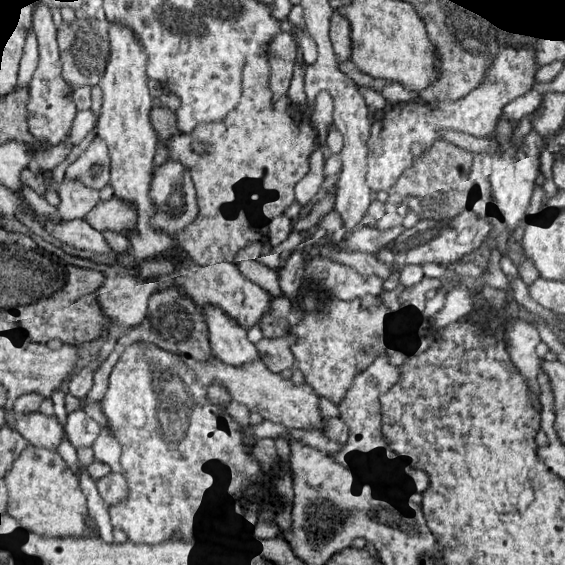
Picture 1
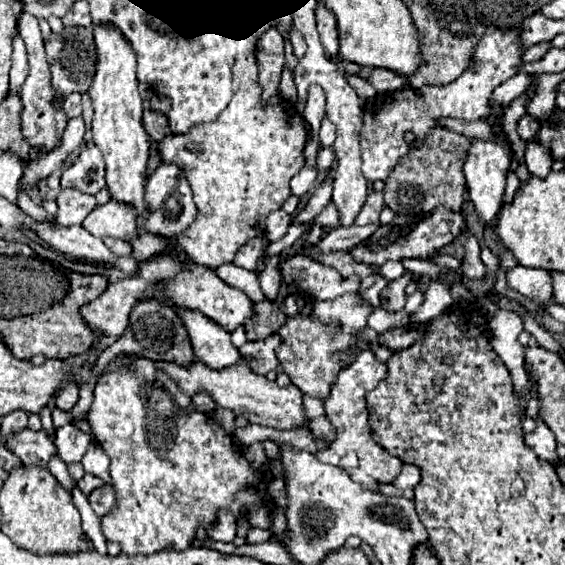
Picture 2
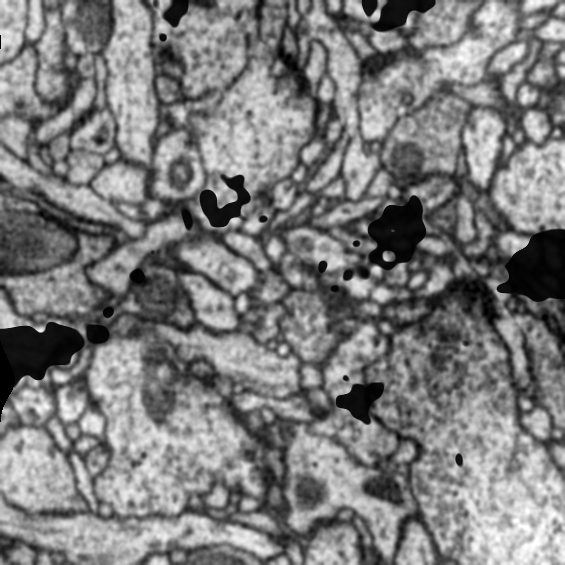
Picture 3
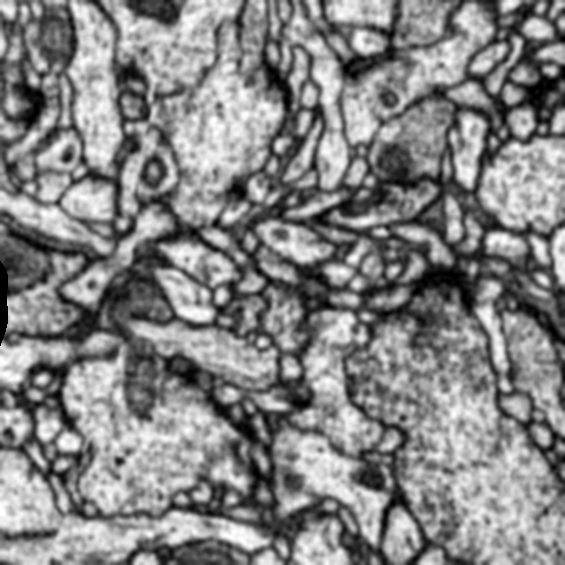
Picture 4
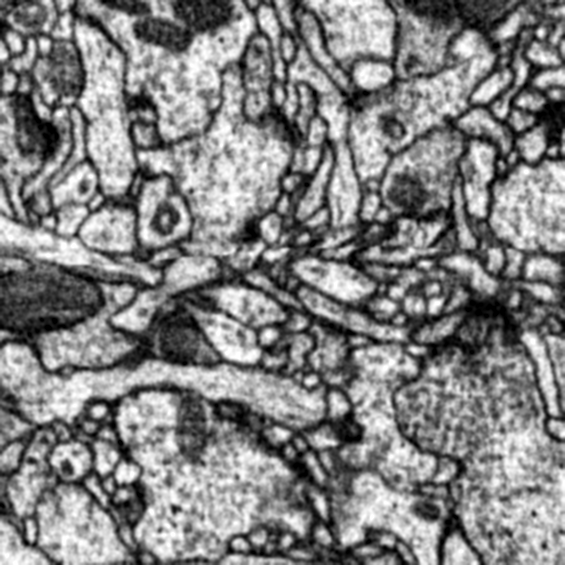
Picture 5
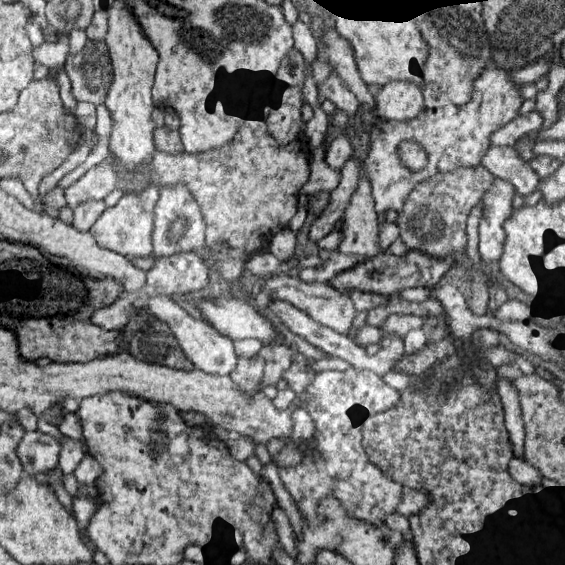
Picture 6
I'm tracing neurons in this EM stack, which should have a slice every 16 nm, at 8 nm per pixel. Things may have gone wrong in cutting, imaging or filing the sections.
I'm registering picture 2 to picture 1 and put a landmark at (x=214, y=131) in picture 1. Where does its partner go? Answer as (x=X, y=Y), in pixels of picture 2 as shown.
(x=206, y=130)

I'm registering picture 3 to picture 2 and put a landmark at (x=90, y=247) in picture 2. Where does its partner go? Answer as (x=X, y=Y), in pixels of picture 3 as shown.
(x=96, y=208)

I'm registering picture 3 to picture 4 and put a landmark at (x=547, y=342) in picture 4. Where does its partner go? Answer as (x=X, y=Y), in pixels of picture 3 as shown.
(x=554, y=345)

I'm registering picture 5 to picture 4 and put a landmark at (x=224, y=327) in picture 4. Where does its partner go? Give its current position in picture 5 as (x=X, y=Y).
(x=270, y=369)

